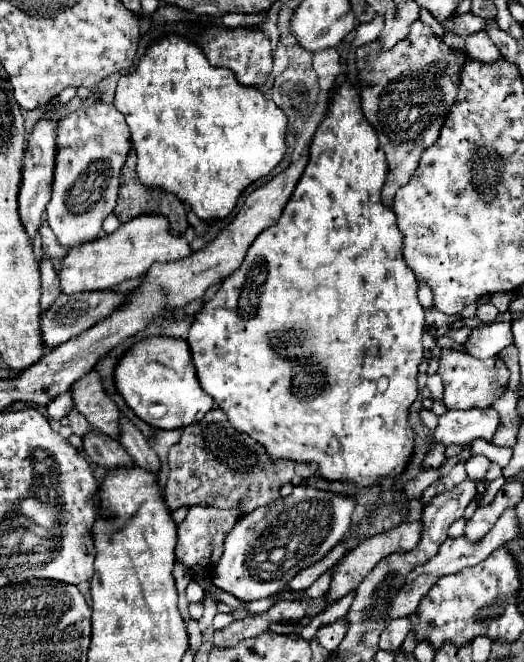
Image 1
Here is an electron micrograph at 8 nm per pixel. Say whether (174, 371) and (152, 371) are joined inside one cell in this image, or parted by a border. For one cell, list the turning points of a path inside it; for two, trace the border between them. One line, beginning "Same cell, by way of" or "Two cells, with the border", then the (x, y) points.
Same cell, by way of (163, 372)

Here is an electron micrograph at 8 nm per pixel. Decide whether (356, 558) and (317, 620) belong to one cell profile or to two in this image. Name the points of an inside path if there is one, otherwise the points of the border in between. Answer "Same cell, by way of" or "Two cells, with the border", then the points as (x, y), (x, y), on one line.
Two cells, with the border (327, 606), (331, 606), (334, 603), (337, 603), (337, 601), (345, 597), (345, 595), (354, 591)

